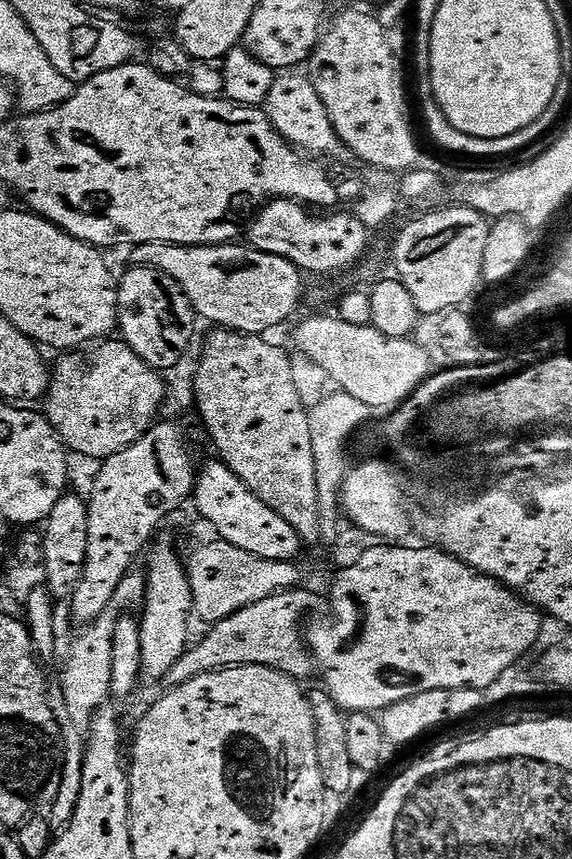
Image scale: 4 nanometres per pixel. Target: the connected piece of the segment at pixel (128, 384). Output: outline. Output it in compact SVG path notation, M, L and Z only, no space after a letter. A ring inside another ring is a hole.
M108 338L85 352L72 350L61 356L64 357L54 364L52 385L48 387L42 408L75 455L77 452L95 462L103 462L137 444L157 423L156 415L166 404L165 377L142 362L129 344Z

